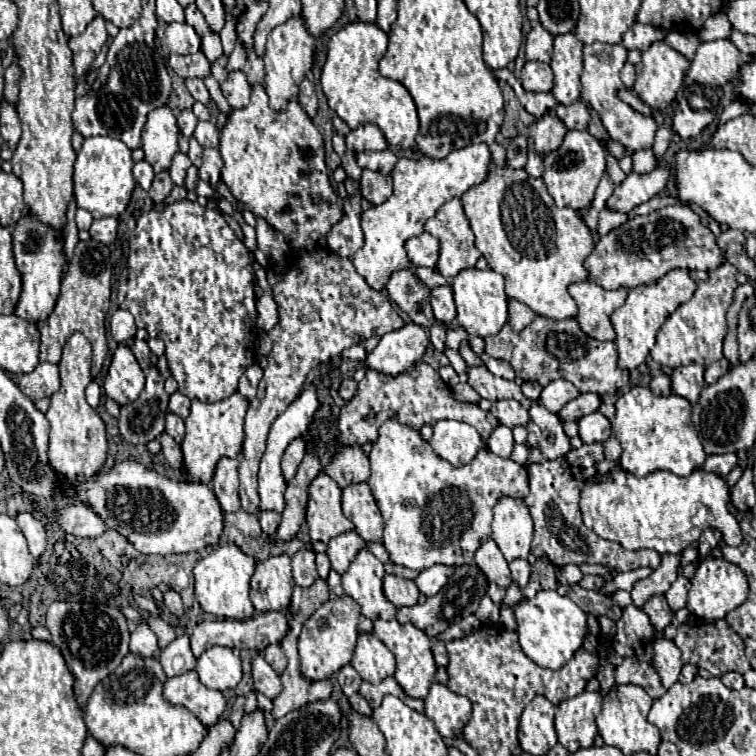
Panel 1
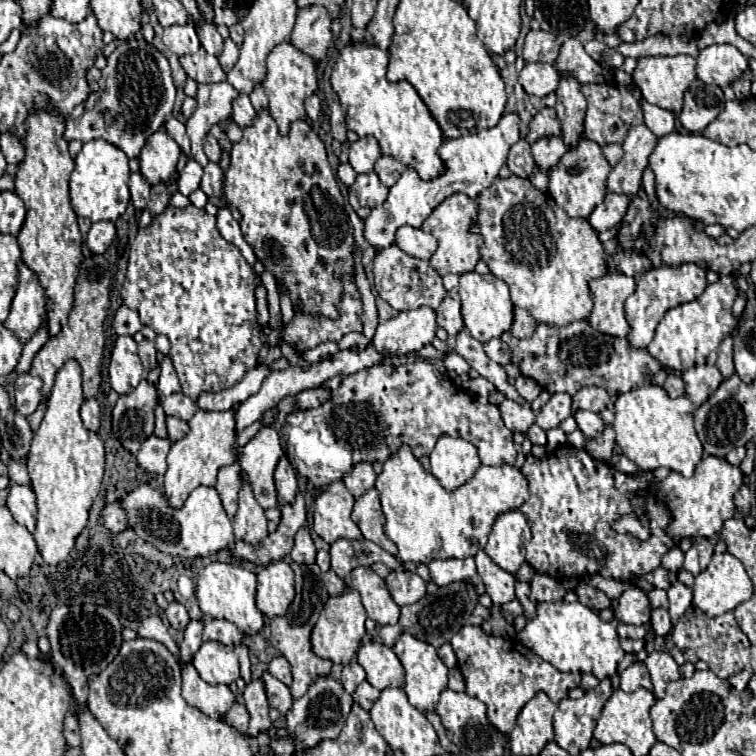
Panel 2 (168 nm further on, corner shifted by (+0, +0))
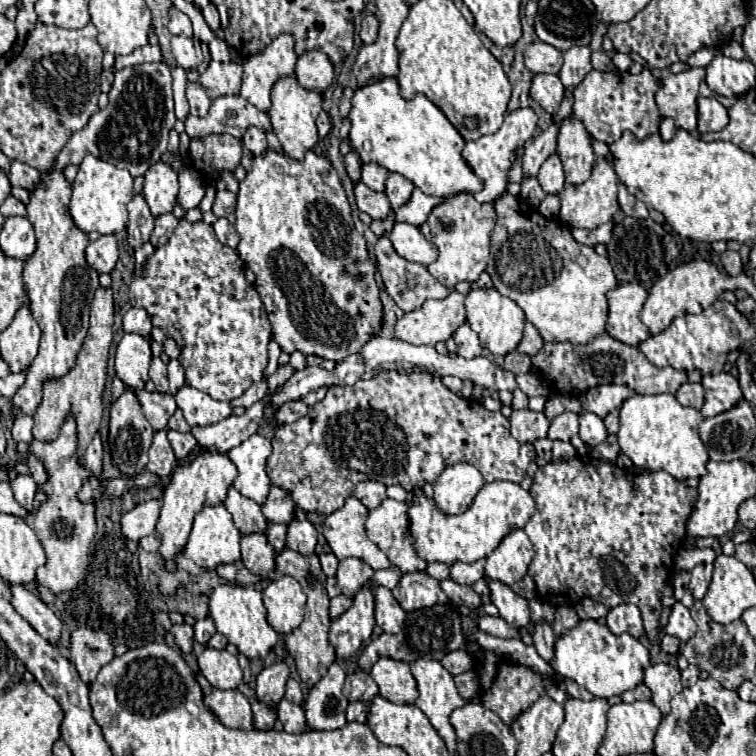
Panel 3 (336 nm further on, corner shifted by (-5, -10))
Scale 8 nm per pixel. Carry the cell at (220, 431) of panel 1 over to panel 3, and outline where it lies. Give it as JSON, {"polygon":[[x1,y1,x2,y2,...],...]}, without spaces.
{"polygon":[[203,452,189,466,175,468,171,476,171,484,165,486,163,490,163,508,157,522,157,534,161,540,159,554,163,558,163,568,167,568,167,572,177,570,175,556,183,552,197,512,203,510,205,506,221,504,235,476,237,476,237,468,233,466,233,462,225,454,219,454,219,452]]}

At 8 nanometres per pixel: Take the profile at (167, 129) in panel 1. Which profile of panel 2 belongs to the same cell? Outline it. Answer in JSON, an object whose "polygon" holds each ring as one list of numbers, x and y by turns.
{"polygon":[[162,128,156,130,144,144,140,154,140,172,150,186,158,182,168,182,176,170,180,158,180,146,176,140]]}

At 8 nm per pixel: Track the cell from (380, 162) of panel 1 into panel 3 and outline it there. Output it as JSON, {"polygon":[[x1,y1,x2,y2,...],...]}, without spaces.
{"polygon":[[389,174,387,178,387,186,385,186,385,194,389,198,389,204,393,210,401,208,409,198,411,198,411,192,413,192,413,182,407,180,405,176,401,174]]}

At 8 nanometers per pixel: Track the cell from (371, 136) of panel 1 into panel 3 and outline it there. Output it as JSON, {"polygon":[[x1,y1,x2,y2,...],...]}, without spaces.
{"polygon":[[363,164,363,168,361,168,361,180,375,192,385,190,387,176,389,176,389,172,385,168,381,168,379,164]]}

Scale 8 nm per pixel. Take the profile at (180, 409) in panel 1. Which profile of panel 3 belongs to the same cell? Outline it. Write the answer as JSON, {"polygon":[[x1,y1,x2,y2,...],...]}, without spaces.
{"polygon":[[177,410,177,412,169,418,167,428,169,428,169,430,179,430,179,432,189,432,189,430,191,430,191,426,185,422,185,418,183,418,183,412,181,412,181,410]]}

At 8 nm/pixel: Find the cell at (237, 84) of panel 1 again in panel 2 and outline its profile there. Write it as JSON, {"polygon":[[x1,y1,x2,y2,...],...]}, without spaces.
{"polygon":[[240,92,238,98,234,100,234,106,232,106,232,118,234,122,244,128,244,126,250,126,252,120,256,118,256,110,250,102,250,96,246,92]]}

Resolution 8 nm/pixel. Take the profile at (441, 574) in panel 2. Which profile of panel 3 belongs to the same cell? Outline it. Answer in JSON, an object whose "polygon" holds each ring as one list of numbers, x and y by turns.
{"polygon":[[477,560,477,562,455,562,451,566,451,578,459,584,473,584,477,580,483,578,483,566,485,560]]}

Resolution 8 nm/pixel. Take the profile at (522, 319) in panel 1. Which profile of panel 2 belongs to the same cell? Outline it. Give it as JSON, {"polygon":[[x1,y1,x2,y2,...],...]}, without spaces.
{"polygon":[[514,308,514,324,512,324,512,334,516,338,528,338,536,328,536,320,532,318,532,314,528,310,522,308]]}

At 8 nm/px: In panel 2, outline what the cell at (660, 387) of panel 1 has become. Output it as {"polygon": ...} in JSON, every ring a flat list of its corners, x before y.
{"polygon":[[670,372,670,374,668,374,668,378,664,380,662,388,668,392,668,396,670,396,670,398,684,396,684,382,682,382,682,378,680,378,678,374,674,374,674,372]]}

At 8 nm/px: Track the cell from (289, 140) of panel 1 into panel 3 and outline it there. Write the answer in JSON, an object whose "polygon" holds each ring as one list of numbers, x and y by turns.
{"polygon":[[267,150,267,156,263,156,263,158,261,156,253,158,251,172,247,172,245,180,239,184,235,216,237,216,235,230,241,236,239,246,237,246,237,254,243,260,243,264,249,270,253,270,255,278,257,278,255,280,255,290,259,292,259,296,263,300,263,306,267,310,267,318,269,318,269,324,271,324,271,336,281,346,283,352,291,354,291,352,299,350,305,356,319,356,323,360,339,362,339,360,345,360,349,354,361,352,363,344,373,340,379,334,381,322,383,322,383,304,381,304,381,298,379,298,379,286,375,282,375,264,371,262,371,256,367,252,365,238,355,230,345,190,343,190,343,186,341,186,341,182,337,178,337,172,333,170,329,160,325,160,323,156,317,156,315,152,307,152,305,160,297,162,297,160,291,160,289,156,277,154,273,150]]}

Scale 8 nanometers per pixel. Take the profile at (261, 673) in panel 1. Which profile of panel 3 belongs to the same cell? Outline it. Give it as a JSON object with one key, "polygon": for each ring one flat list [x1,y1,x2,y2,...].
{"polygon":[[285,698,277,704,277,716,285,726,285,732,289,732,289,734,301,734,307,728,303,708,293,702,287,702]]}

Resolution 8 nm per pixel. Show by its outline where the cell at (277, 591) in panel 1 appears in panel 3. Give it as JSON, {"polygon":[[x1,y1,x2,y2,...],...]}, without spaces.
{"polygon":[[291,576,271,580,263,590,263,604,267,608,267,622,279,634,293,632,305,614,305,592]]}

